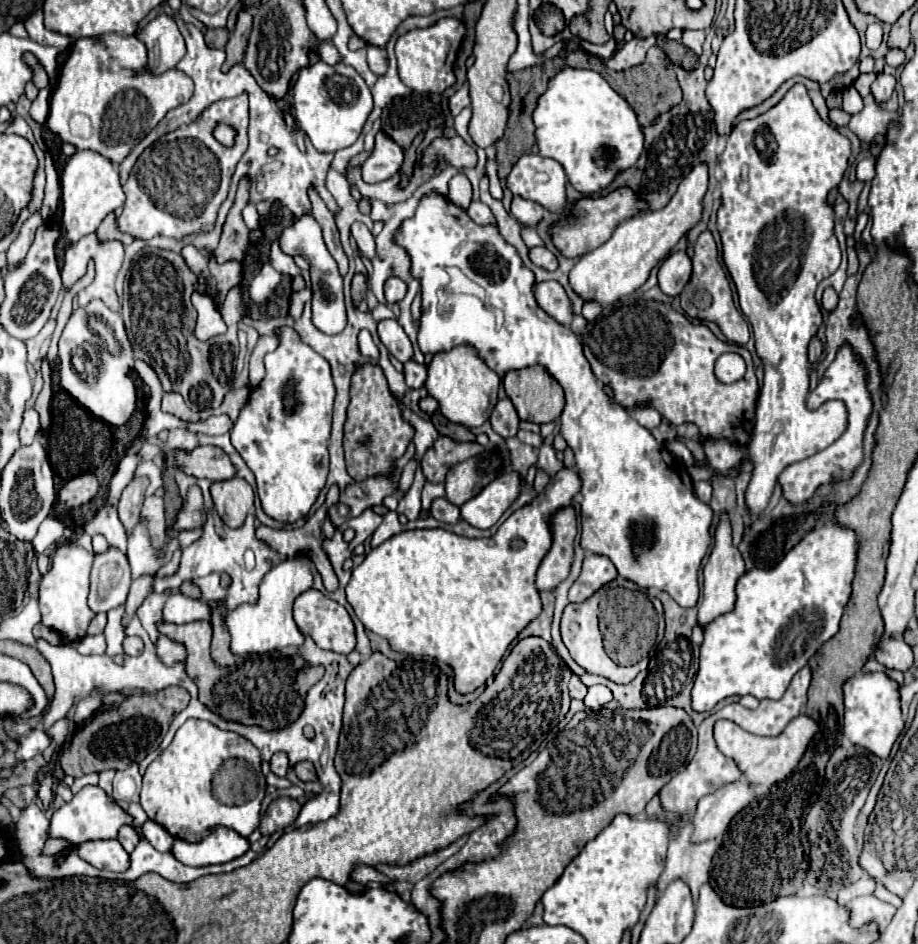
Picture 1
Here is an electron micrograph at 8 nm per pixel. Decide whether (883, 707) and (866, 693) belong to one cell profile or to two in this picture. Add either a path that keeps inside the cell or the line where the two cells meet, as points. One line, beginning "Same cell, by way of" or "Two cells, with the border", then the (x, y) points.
Same cell, by way of (872, 704)

